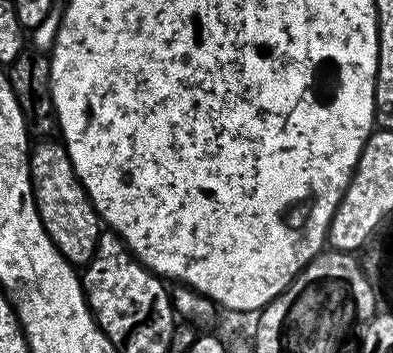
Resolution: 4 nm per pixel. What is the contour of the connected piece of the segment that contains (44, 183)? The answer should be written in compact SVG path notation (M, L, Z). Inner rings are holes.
M64 145L41 146L32 151L31 161L28 163L29 173L33 179L33 196L37 204L37 211L41 223L49 234L49 239L57 246L58 254L65 257L70 264L87 264L97 253L99 233L99 215L89 201L84 186L77 173L73 170L73 161L69 158L69 151Z

